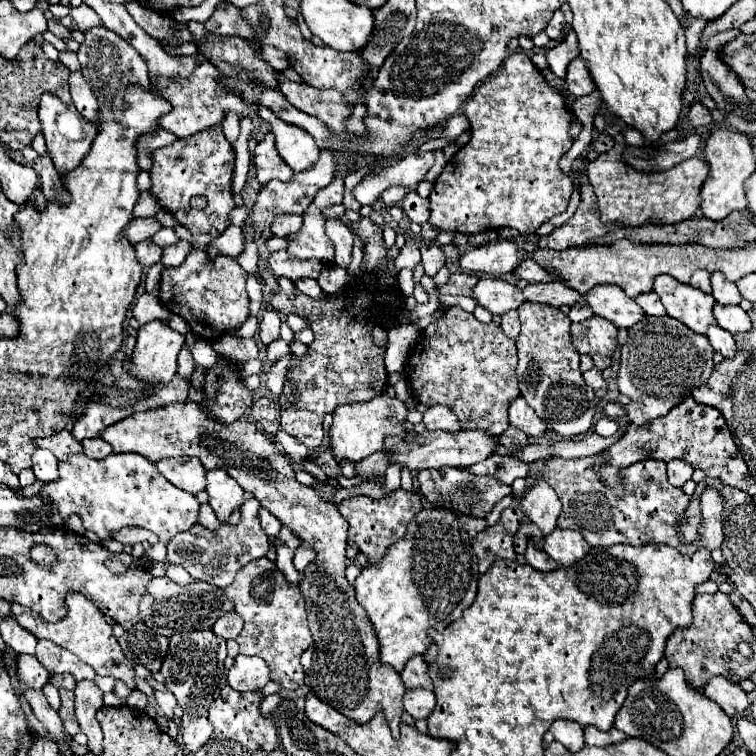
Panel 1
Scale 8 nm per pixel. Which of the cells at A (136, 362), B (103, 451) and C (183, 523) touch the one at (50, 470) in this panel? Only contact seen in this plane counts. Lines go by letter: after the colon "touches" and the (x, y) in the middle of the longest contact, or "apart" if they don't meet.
A: apart
B: apart
C: touches (58, 474)

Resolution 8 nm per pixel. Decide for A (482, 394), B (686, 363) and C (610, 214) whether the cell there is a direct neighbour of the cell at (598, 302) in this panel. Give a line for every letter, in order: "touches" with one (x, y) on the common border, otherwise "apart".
A: apart
B: touches (637, 323)
C: apart

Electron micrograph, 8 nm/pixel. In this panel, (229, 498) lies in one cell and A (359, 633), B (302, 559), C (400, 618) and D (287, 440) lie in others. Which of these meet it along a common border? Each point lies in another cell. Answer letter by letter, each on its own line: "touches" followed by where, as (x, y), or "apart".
A: touches (234, 479)
B: apart
C: apart
D: apart

